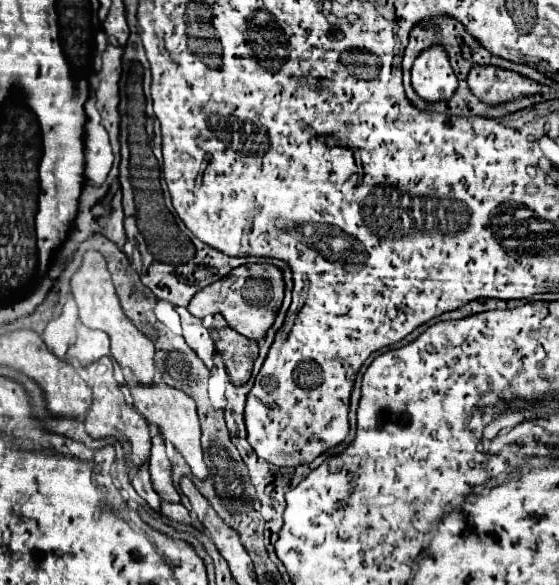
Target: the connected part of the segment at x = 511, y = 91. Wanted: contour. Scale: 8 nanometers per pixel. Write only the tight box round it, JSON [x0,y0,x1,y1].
[468,68,542,106]

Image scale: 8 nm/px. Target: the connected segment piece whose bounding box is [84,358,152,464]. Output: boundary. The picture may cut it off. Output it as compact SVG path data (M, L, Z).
M102 358L94 364L90 364L86 368L86 378L92 384L92 392L94 392L94 404L92 404L90 412L86 414L86 422L84 422L86 432L92 438L116 438L118 442L130 442L134 460L138 460L138 464L146 464L146 460L150 456L150 448L152 448L150 426L146 424L146 420L142 420L142 416L138 416L138 412L134 408L130 408L124 402L124 394L112 376L112 360Z

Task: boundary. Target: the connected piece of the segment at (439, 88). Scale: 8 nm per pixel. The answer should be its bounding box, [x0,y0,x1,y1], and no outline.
[412,48,458,104]

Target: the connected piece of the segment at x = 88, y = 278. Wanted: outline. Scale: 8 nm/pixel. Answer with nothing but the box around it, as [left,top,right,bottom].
[72,250,156,384]

